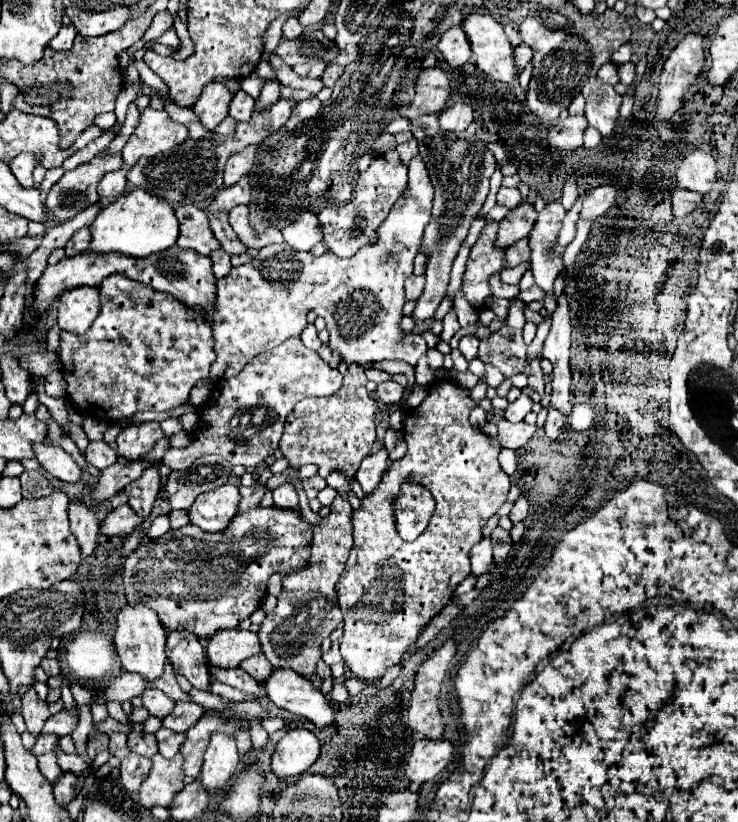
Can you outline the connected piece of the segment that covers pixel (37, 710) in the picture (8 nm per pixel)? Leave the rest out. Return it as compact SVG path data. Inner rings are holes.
M28 688L28 692L24 692L24 722L26 722L26 730L32 736L38 736L44 728L44 722L52 716L48 710L48 704L44 700L40 700L34 692L34 688Z

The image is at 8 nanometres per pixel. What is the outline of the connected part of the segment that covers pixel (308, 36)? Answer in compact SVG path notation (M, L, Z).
M312 30L302 34L298 40L280 40L274 50L288 66L296 66L300 62L332 62L336 58L336 44L320 30Z

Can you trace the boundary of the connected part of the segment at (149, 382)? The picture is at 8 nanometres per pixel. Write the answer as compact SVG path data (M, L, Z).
M120 274L104 278L98 286L98 292L102 306L88 332L82 336L72 332L60 334L60 364L62 376L68 384L66 396L70 404L84 416L96 416L106 422L122 422L130 420L136 412L142 410L164 412L188 402L192 386L208 376L210 366L216 360L214 336L206 316L178 300L150 302L156 290Z

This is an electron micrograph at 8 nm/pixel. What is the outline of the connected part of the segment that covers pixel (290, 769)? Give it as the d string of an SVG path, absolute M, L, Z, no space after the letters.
M292 728L276 744L270 766L278 778L298 776L316 762L318 754L320 754L318 738L306 728Z

